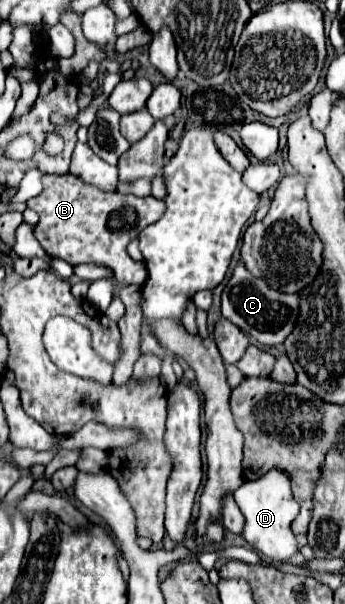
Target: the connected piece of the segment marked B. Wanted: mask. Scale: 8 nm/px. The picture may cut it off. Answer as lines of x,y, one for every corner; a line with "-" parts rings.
43,175
43,191
27,201
27,207
37,211
39,223
35,225
35,237
41,247
65,259
71,265
101,263
113,269
119,283
143,285
147,281
147,269
143,263
133,261
125,247
135,239
145,225
155,223
165,213
165,203
155,197
139,199
135,195
121,195
117,191
107,193
91,185
83,185
79,177

